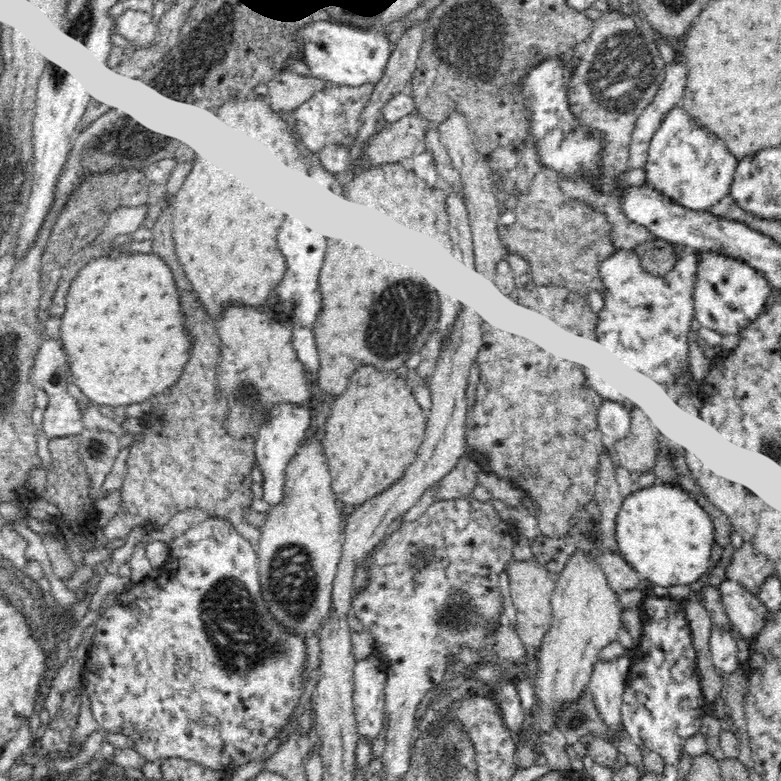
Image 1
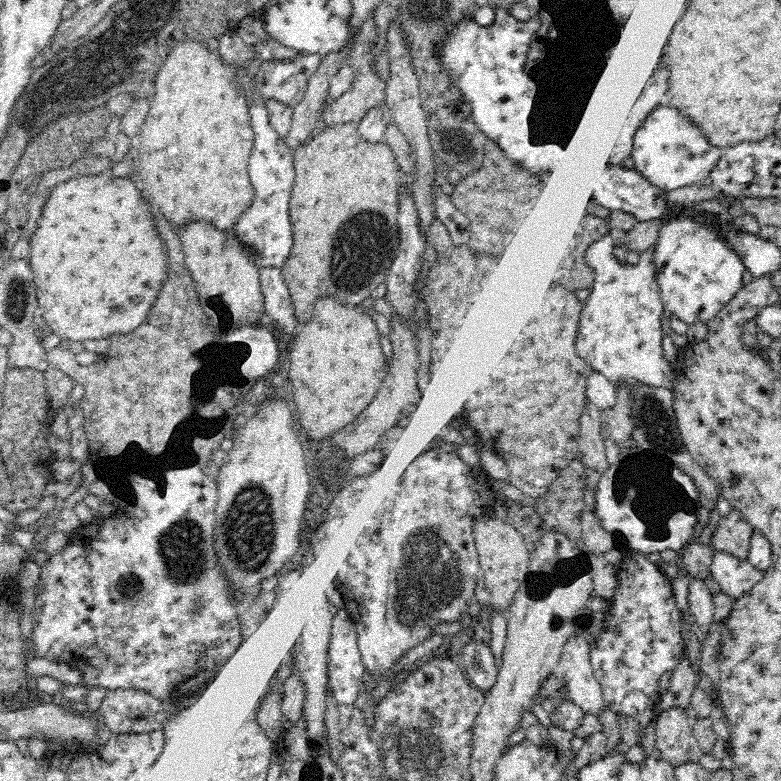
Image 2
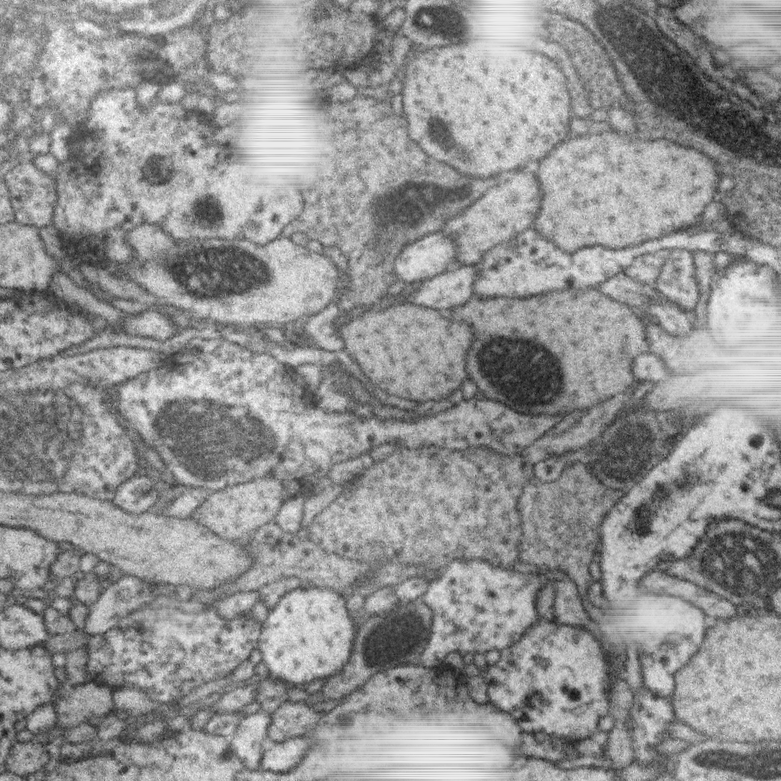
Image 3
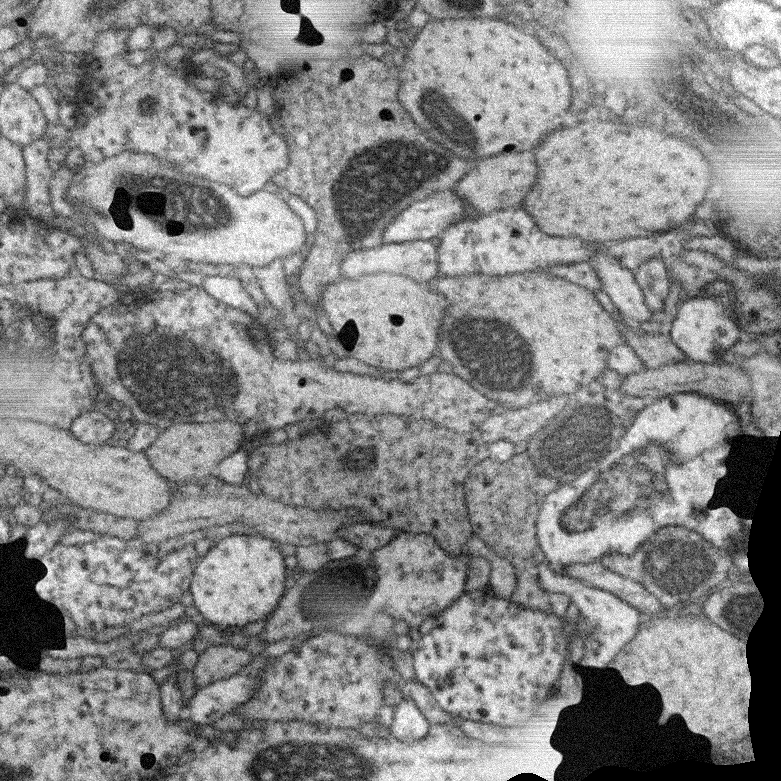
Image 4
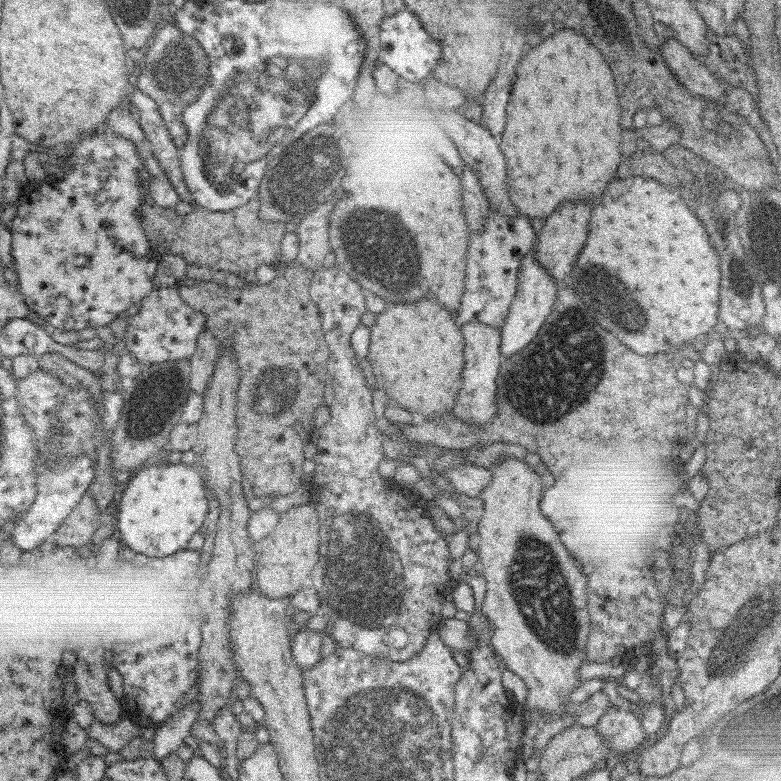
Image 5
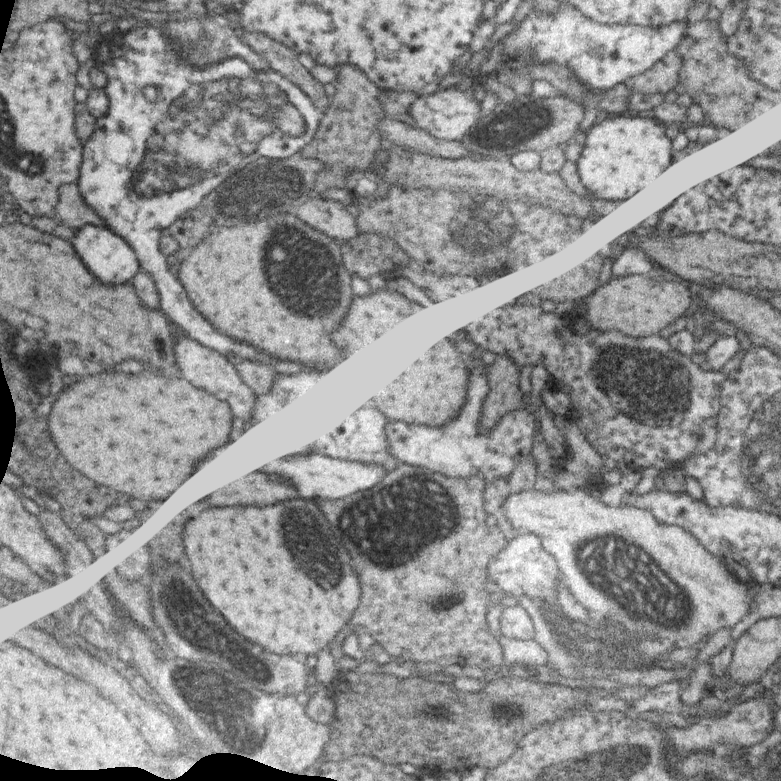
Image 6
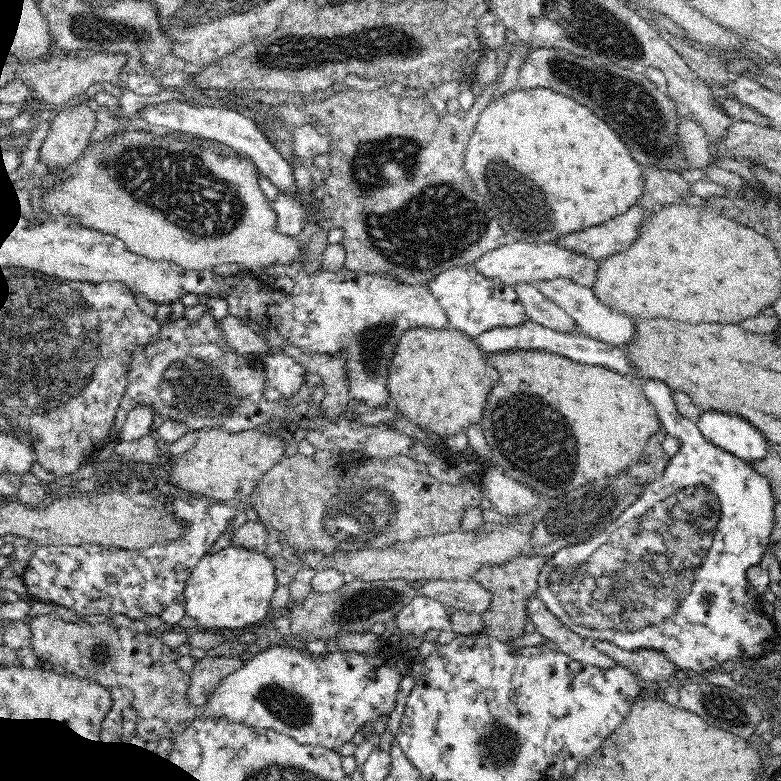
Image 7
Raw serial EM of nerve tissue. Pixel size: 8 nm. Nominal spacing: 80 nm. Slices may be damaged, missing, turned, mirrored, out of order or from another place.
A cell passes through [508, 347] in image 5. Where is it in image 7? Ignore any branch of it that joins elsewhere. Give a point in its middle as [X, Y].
[523, 263]

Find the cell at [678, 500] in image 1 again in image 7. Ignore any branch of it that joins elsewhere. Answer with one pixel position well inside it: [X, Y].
[230, 590]

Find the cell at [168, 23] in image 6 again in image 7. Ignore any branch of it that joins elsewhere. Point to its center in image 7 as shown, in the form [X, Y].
[648, 665]

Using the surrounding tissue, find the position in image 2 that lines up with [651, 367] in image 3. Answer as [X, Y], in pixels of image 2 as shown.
[376, 118]

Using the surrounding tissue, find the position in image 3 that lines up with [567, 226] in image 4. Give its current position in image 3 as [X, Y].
[586, 242]

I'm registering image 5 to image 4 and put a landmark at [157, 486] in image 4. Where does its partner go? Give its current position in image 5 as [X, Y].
[252, 587]

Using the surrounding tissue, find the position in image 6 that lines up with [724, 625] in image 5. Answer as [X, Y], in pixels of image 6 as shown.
[598, 751]

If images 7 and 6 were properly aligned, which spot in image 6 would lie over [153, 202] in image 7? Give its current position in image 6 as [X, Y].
[675, 580]

